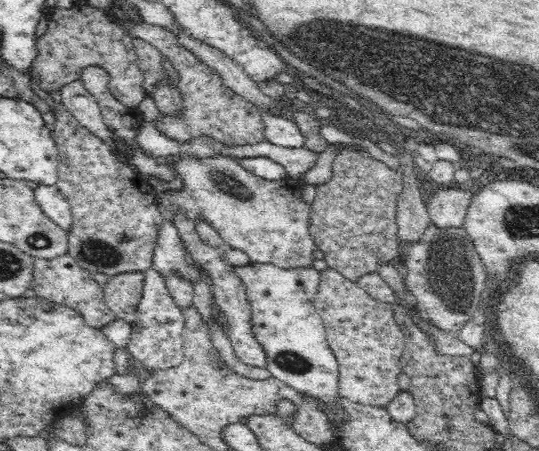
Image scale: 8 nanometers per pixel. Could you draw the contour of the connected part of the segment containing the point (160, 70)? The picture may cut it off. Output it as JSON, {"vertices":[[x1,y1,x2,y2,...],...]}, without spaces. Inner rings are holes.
{"vertices":[[133,37,132,44,136,51,138,67,142,70,144,77,143,89,147,90,147,93,151,93,155,91,154,87,161,83,162,77,166,73,163,61,161,61,162,53,151,43,139,37]]}

